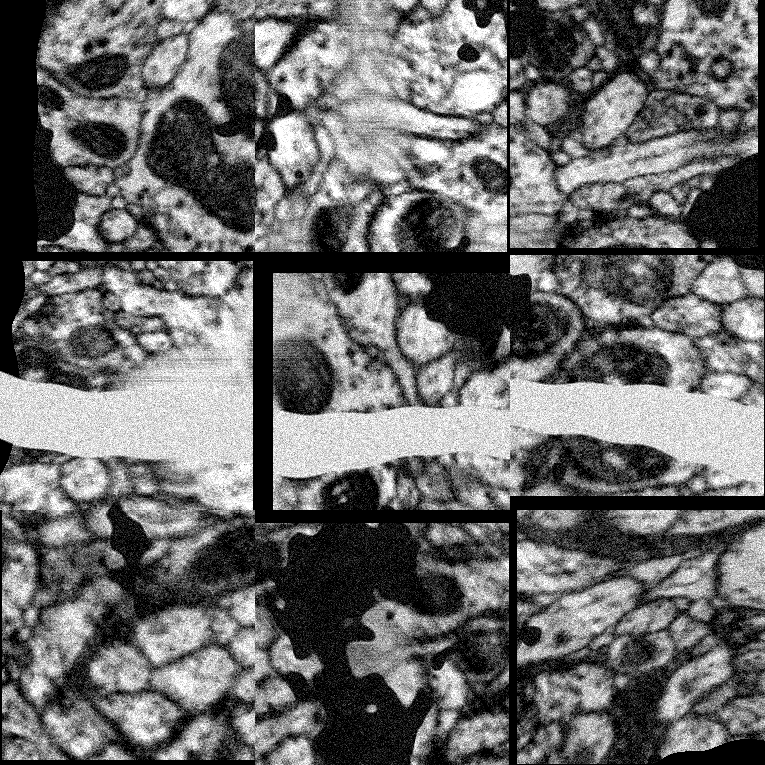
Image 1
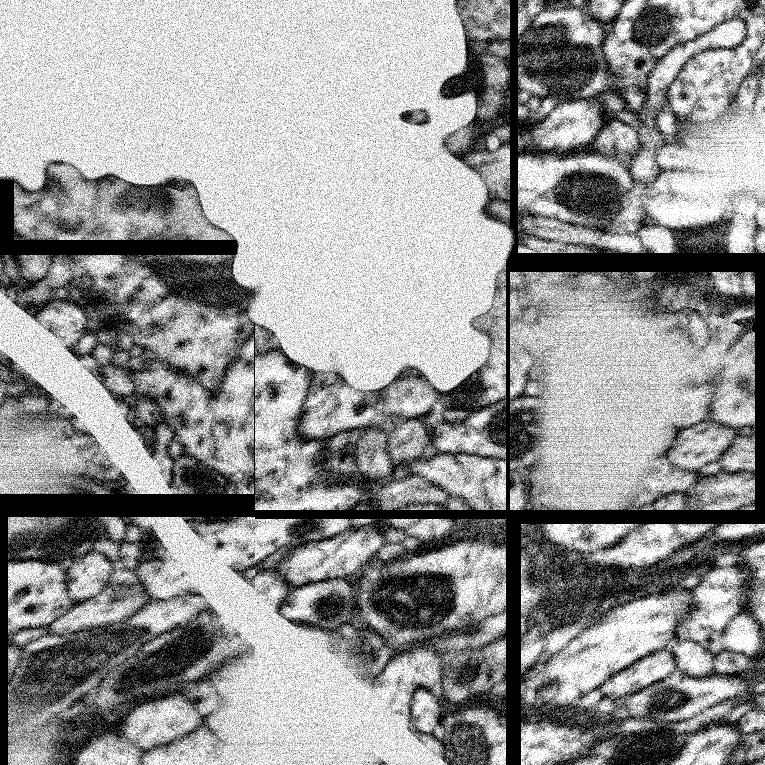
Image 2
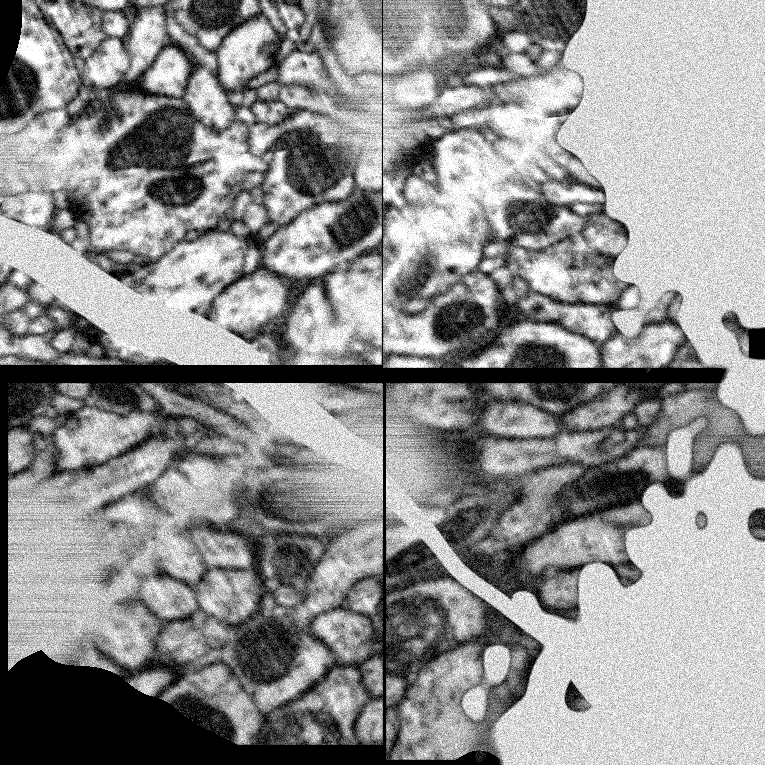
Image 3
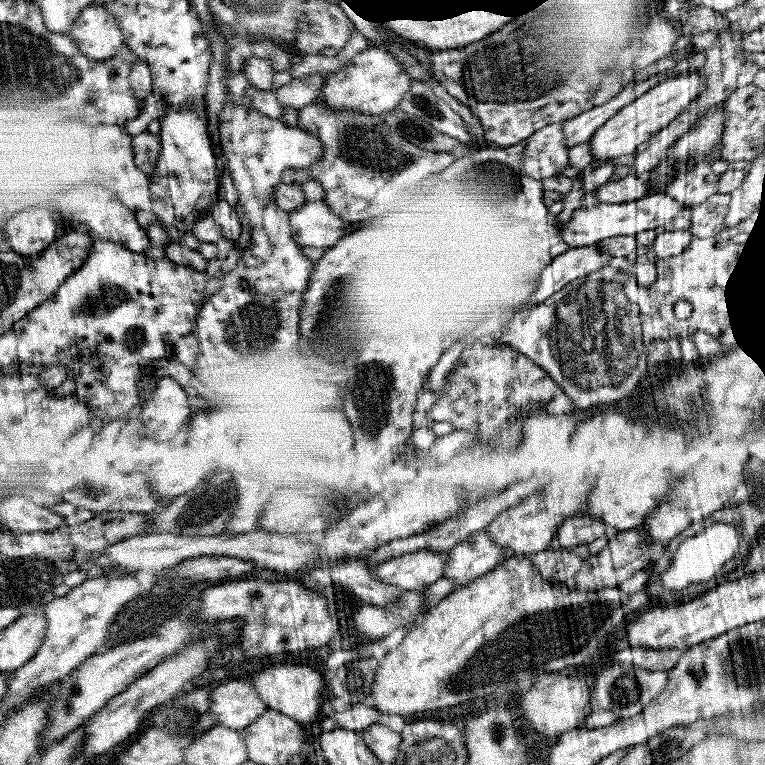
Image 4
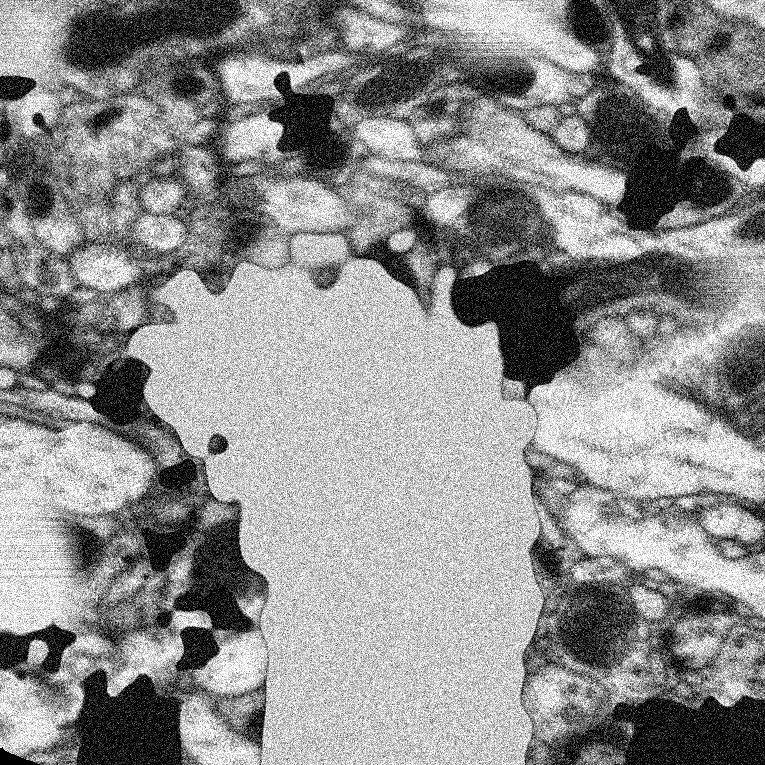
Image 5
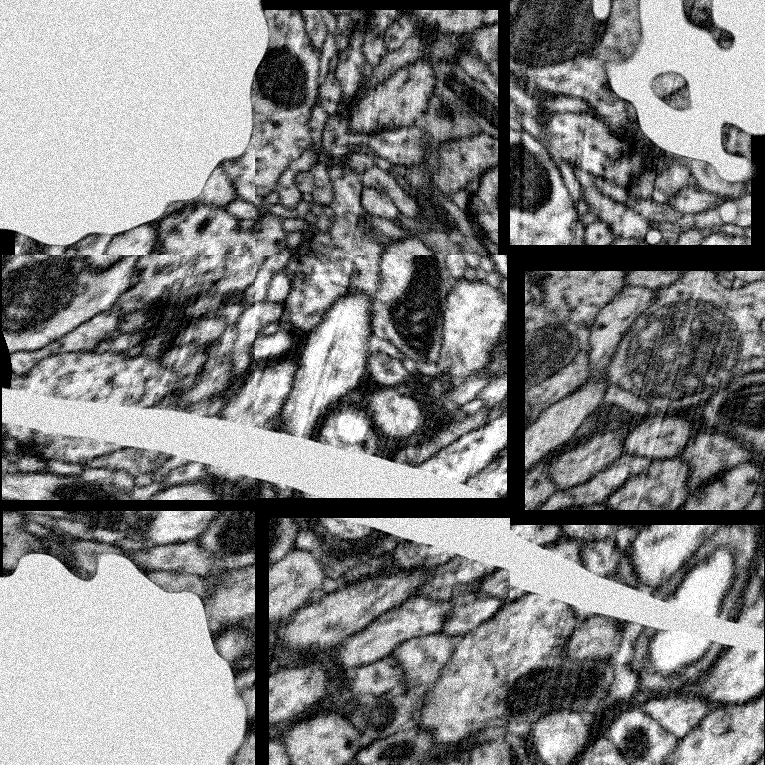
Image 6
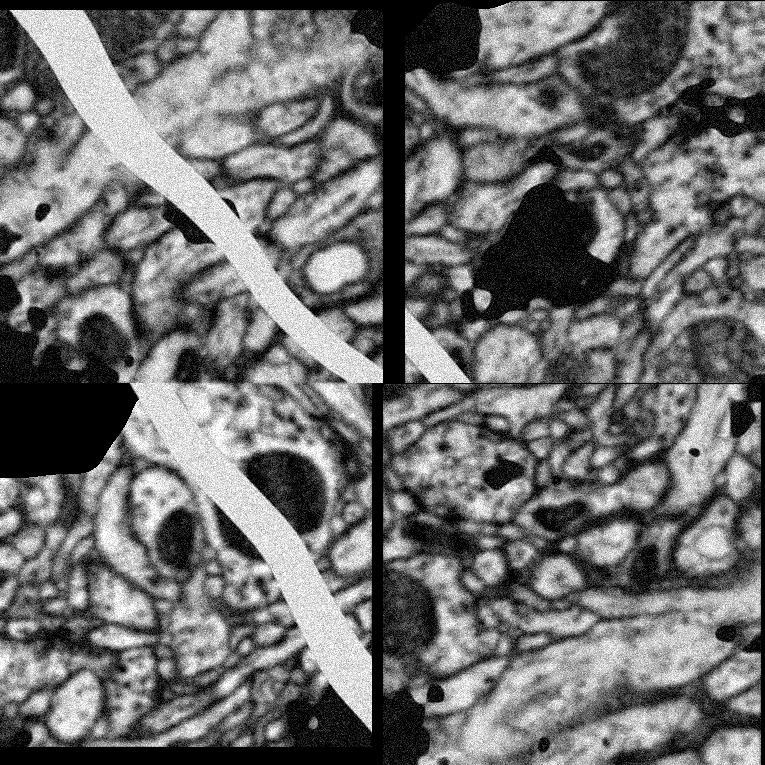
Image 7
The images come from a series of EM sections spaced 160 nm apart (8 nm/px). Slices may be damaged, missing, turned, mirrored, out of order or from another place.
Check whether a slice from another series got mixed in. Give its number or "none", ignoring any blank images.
5

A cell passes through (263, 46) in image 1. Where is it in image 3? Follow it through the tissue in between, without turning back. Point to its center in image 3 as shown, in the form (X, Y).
(169, 75)

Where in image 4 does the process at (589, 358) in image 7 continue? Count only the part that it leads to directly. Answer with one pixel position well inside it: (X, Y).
(490, 389)

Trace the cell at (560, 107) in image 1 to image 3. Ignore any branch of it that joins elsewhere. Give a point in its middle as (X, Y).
(414, 90)

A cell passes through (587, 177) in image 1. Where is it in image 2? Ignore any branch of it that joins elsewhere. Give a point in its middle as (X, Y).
(681, 200)

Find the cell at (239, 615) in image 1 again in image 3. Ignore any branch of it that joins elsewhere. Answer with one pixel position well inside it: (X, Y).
(179, 557)

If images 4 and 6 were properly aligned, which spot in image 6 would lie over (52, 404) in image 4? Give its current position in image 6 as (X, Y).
(108, 389)

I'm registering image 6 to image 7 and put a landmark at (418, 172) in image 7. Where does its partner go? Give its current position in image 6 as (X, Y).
(377, 111)

